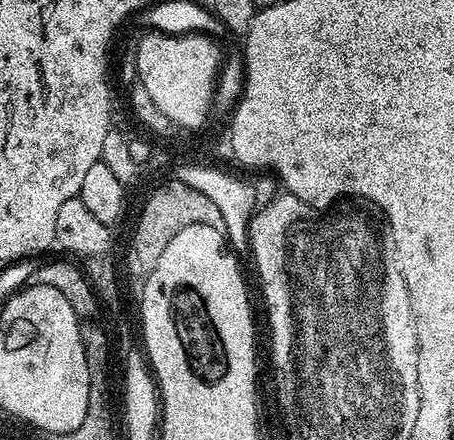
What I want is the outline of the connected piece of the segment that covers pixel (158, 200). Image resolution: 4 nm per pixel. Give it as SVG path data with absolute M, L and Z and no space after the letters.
M172 179L161 185L157 190L150 192L146 199L148 209L144 209L144 215L137 215L135 221L137 227L131 234L131 241L137 244L137 257L141 257L141 265L155 265L159 263L159 258L163 255L163 250L183 227L195 227L196 225L206 225L224 230L223 214L219 208L207 199L207 195L197 191L194 187L189 187L186 183L178 179Z

